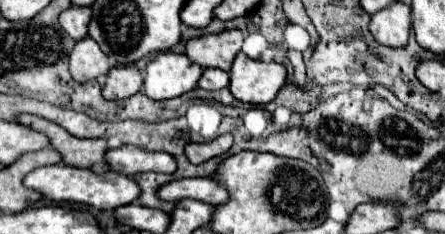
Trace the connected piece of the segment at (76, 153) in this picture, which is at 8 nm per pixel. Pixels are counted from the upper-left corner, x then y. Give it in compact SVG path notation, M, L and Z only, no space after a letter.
M19 114L17 122L41 134L47 134L51 146L61 154L65 164L75 166L75 168L89 168L89 170L105 168L103 156L107 152L107 142L103 138L81 140L81 138L71 136L67 130L63 130L55 122L43 120L41 116L31 116L31 114Z

